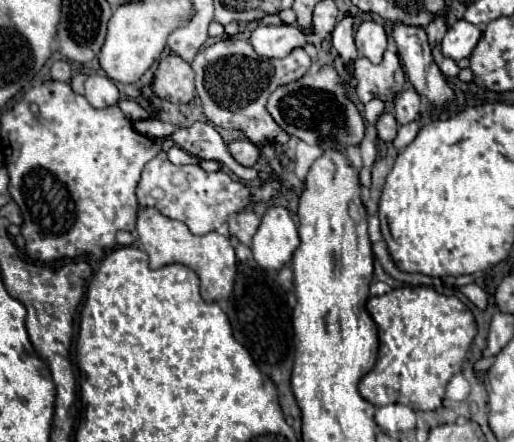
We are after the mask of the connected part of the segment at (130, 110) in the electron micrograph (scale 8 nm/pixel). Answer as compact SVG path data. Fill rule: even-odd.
M122 100L120 104L118 104L120 108L122 108L122 112L126 114L126 118L128 120L144 120L144 118L150 118L150 112L146 110L146 108L142 108L136 100Z

